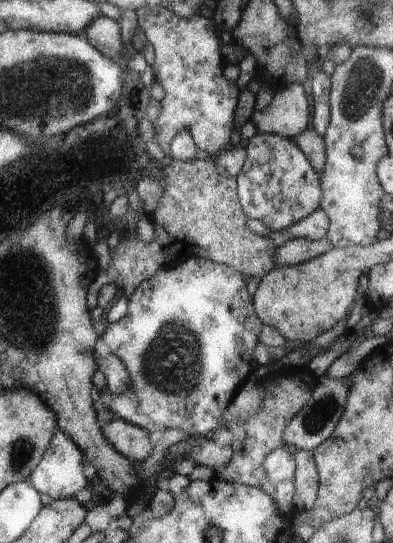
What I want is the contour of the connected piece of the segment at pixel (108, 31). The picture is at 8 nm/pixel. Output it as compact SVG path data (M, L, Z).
M99 16L86 30L89 42L93 43L104 55L120 59L123 52L121 26L108 16Z

